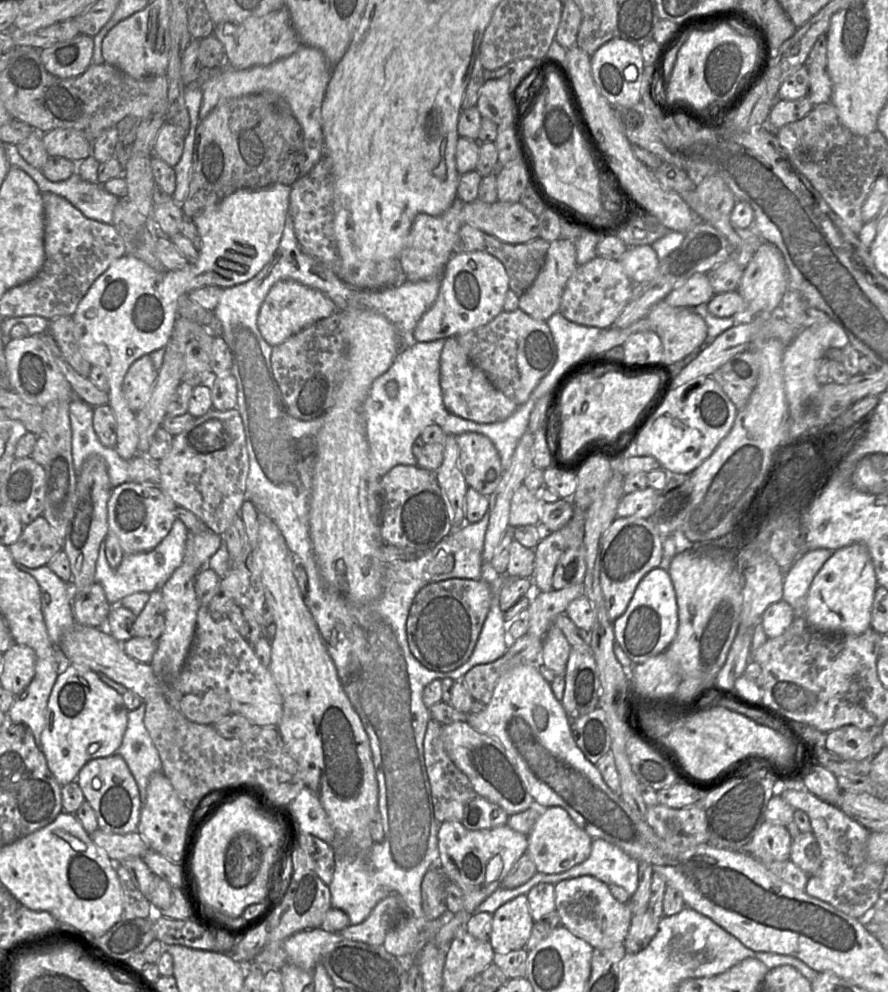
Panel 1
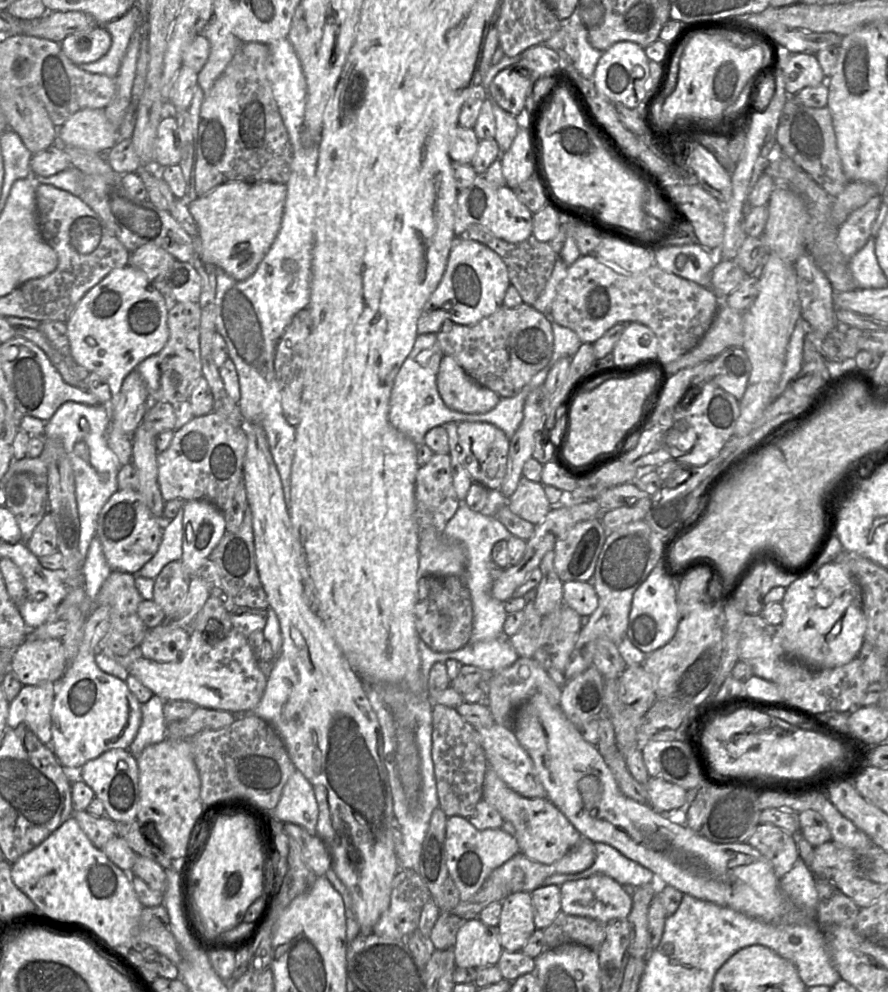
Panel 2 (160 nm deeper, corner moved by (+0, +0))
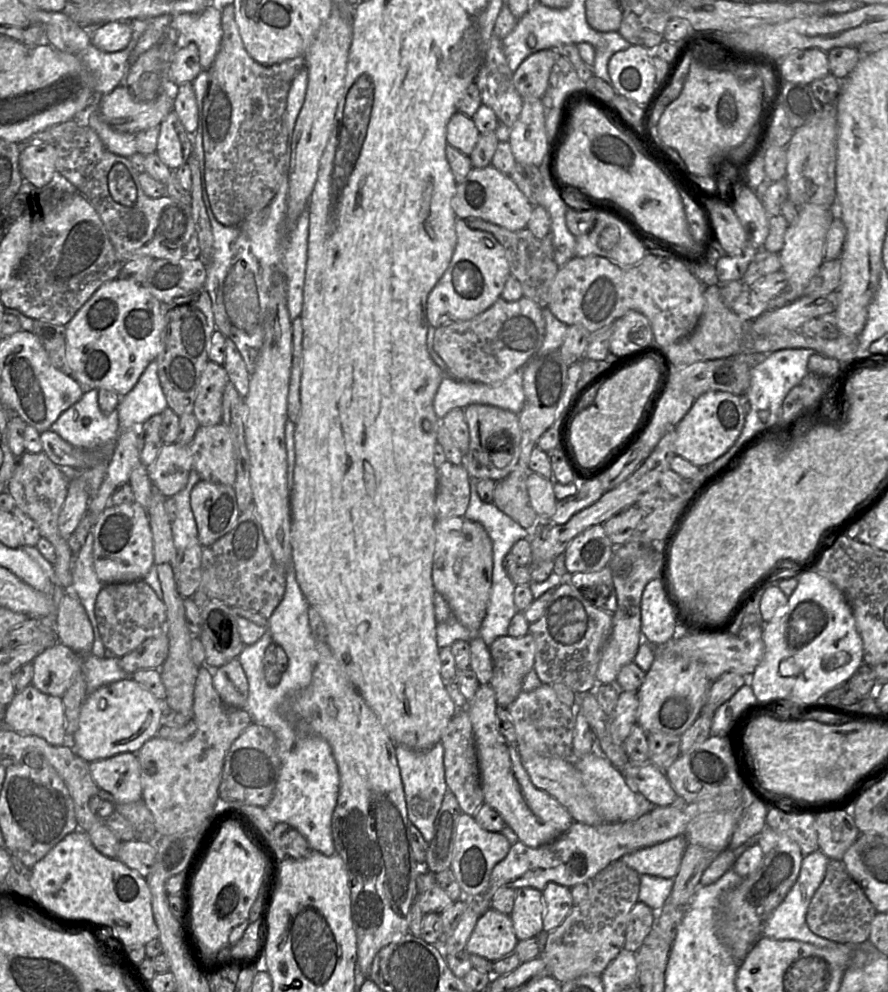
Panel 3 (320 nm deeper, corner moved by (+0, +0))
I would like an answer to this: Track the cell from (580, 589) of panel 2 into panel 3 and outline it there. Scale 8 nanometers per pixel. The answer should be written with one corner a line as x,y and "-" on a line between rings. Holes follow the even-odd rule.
609,566
597,572
573,574
568,581
596,608
612,614
616,611
617,595

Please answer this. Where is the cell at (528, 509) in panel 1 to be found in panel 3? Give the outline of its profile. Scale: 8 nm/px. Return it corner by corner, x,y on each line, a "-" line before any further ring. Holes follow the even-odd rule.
530,473
526,486
532,508
541,522
549,522
548,519
554,514
558,502
554,493
554,483
539,474

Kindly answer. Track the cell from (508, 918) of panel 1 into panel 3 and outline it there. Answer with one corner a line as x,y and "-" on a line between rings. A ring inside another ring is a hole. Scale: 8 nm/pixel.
532,887
517,889
510,915
518,940
537,937
543,930
545,905
542,891

